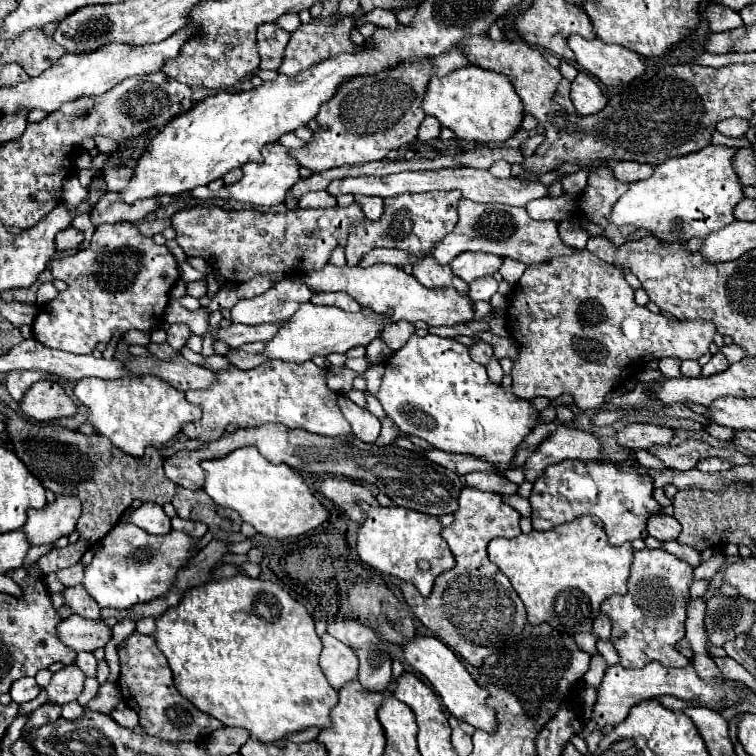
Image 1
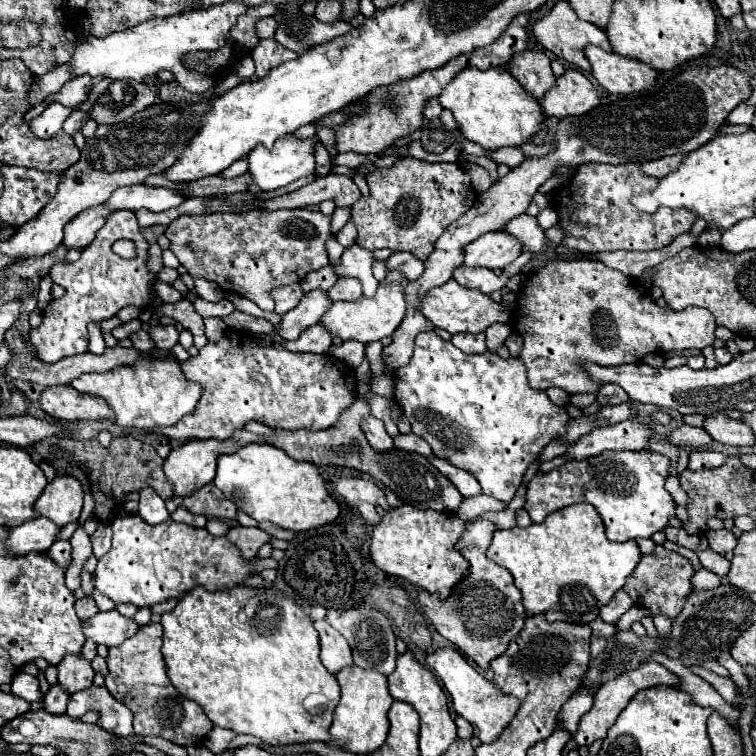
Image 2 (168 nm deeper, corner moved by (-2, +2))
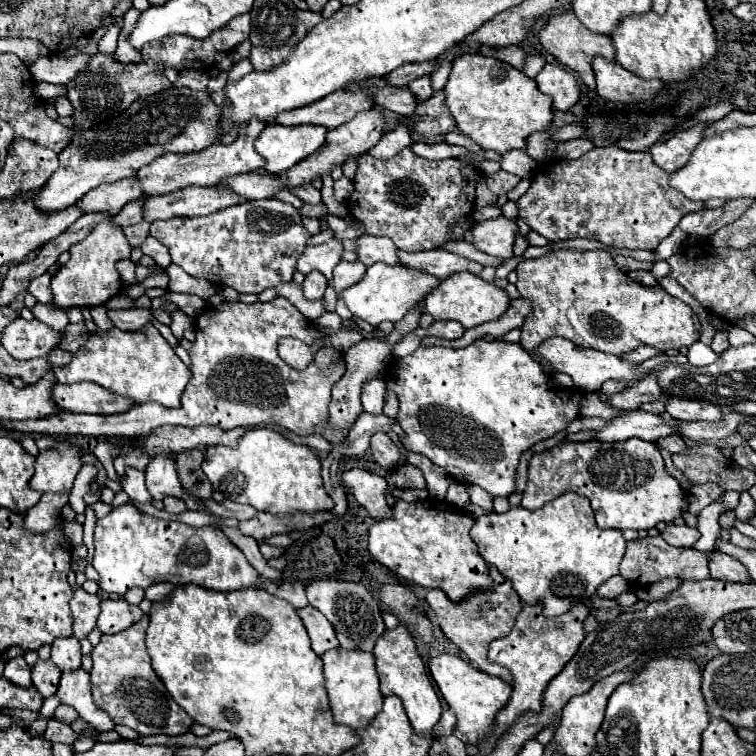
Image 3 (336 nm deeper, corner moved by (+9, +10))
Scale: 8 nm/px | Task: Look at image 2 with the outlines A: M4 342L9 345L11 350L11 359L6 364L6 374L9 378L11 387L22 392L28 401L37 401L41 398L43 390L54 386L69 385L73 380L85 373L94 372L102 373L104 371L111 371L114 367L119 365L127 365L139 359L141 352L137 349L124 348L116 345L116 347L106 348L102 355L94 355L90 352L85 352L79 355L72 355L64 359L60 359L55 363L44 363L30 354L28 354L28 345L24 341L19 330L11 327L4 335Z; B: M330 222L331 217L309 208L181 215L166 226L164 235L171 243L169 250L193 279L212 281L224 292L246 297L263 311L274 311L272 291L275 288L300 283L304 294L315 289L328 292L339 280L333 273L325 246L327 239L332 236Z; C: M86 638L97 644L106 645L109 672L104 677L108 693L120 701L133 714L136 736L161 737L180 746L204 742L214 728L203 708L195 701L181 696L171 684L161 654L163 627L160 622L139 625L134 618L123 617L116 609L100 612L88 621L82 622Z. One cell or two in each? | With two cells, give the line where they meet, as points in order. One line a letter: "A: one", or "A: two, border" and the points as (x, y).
A: one
B: two, border (329, 264), (312, 270), (300, 282)
C: two, border (141, 626), (132, 636), (117, 645), (107, 647)

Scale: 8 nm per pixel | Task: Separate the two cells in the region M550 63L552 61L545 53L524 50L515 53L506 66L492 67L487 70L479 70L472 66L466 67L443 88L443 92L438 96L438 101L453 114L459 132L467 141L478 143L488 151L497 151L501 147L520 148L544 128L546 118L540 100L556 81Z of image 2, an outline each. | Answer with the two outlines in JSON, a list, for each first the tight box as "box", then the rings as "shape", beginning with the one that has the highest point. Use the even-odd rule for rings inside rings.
[{"box":[506,50,556,100],"shape":[[[524,50],[515,53],[506,68],[511,76],[518,79],[526,91],[532,93],[538,100],[542,100],[547,90],[556,81],[556,76],[551,69],[552,63],[545,53]]]},{"box":[438,66,546,151],"shape":[[[506,66],[487,70],[466,67],[443,88],[438,101],[453,114],[463,137],[488,151],[501,147],[520,148],[544,128],[546,121],[540,100],[526,91]]]}]

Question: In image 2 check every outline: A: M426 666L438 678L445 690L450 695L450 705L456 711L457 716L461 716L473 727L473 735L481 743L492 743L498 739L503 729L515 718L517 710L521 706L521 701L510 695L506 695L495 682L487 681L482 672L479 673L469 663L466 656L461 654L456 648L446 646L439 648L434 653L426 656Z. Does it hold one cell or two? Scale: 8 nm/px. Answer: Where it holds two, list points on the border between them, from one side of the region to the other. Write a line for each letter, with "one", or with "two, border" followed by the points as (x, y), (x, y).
A: one

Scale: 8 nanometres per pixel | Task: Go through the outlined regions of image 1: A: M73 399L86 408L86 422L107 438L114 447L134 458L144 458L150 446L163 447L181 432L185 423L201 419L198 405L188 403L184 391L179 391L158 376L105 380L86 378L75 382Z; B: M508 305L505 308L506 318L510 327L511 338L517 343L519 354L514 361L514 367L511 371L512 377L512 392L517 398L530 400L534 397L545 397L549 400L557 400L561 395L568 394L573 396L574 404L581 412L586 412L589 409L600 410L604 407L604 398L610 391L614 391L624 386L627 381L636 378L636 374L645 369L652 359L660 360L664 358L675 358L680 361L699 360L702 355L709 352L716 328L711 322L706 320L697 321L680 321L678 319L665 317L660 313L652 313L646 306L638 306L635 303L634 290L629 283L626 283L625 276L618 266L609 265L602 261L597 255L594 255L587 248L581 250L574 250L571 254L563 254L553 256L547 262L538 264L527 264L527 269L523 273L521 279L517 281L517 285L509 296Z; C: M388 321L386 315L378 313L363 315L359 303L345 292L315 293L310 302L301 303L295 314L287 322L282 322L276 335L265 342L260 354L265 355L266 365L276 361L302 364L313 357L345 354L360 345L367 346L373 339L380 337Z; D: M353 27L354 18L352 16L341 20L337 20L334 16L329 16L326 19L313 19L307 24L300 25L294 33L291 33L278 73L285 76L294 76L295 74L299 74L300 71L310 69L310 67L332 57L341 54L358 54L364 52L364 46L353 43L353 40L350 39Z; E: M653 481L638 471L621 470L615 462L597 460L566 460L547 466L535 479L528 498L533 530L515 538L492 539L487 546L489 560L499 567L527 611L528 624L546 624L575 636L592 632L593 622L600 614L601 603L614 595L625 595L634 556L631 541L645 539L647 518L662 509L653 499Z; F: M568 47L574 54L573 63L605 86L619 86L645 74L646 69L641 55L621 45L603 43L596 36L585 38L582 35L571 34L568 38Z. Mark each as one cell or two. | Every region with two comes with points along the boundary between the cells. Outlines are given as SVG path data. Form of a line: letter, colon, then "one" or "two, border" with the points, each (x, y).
A: one
B: one
C: two, border (311, 301), (320, 305), (334, 305), (350, 313), (361, 312)
D: one
E: two, border (533, 530), (548, 530), (587, 512), (600, 521), (611, 544), (629, 542)
F: one

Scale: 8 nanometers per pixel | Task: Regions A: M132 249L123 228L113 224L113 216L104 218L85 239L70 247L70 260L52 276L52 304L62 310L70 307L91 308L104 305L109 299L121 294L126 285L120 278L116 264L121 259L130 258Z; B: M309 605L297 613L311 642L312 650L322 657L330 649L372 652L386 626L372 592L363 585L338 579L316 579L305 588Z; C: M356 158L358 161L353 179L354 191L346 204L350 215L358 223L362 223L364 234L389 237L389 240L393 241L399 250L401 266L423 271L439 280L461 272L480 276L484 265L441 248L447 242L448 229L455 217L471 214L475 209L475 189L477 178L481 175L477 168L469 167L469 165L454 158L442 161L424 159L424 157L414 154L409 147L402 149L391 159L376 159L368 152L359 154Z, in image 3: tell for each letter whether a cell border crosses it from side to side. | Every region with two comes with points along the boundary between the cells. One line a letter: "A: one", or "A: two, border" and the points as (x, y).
A: one
B: two, border (309, 605), (313, 606), (332, 625), (339, 647)
C: two, border (440, 247), (419, 250), (417, 252), (399, 251)

